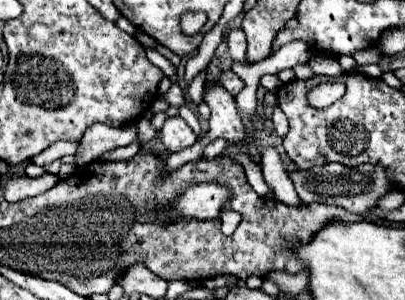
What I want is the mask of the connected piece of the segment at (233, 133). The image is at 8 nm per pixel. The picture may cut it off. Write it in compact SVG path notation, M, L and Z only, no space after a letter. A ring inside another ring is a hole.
M218 81L204 83L204 103L212 111L210 131L206 135L206 141L224 137L226 141L236 143L244 139L244 125L234 105L234 97Z

